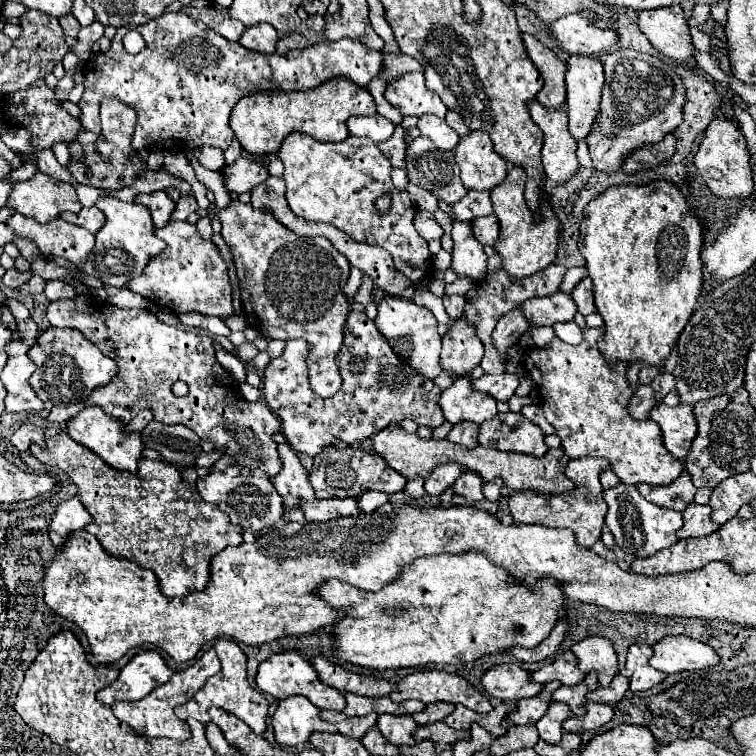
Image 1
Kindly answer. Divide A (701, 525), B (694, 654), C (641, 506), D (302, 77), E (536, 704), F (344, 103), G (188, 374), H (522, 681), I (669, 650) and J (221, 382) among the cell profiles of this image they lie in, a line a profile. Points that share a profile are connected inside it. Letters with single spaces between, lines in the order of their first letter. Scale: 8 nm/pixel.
A
B I
C
D
E
F
G J
H

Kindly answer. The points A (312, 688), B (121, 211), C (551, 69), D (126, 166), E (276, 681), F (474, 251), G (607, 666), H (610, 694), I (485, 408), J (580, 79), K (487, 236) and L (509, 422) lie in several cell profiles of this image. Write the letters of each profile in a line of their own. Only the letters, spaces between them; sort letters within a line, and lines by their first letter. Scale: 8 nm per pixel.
A E
B
C
D
F
G
H
I
J
K
L

